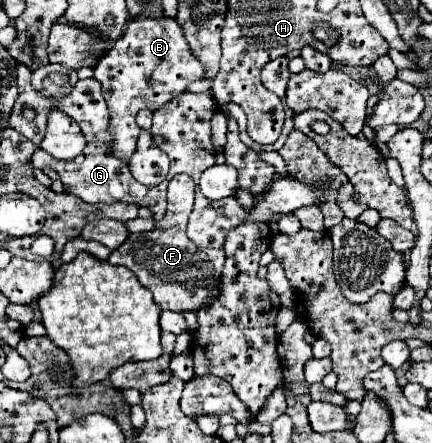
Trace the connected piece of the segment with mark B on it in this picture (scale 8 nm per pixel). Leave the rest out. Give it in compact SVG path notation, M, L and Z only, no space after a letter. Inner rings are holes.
M137 17L127 23L121 39L117 39L105 59L97 63L93 77L103 85L103 97L109 109L107 133L113 137L111 155L129 163L141 131L135 123L137 111L157 111L161 105L185 93L191 81L205 77L205 67L197 55L193 55L181 25L175 23L175 19Z

